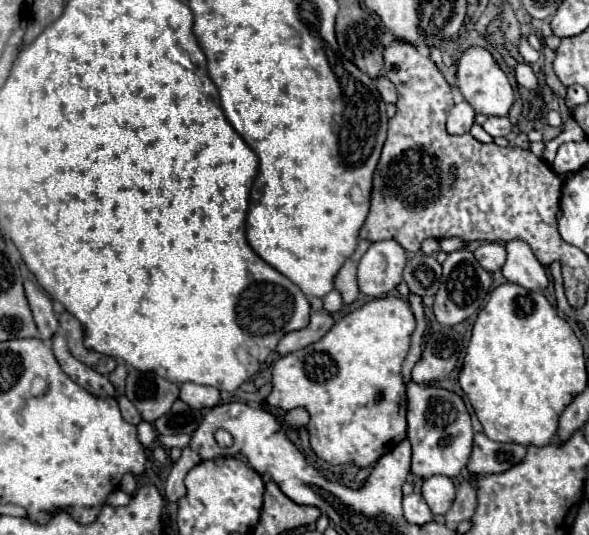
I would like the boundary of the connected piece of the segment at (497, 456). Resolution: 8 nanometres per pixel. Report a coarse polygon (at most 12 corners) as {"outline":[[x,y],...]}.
{"outline":[[475,433],[467,469],[503,473],[525,459],[525,445]]}

